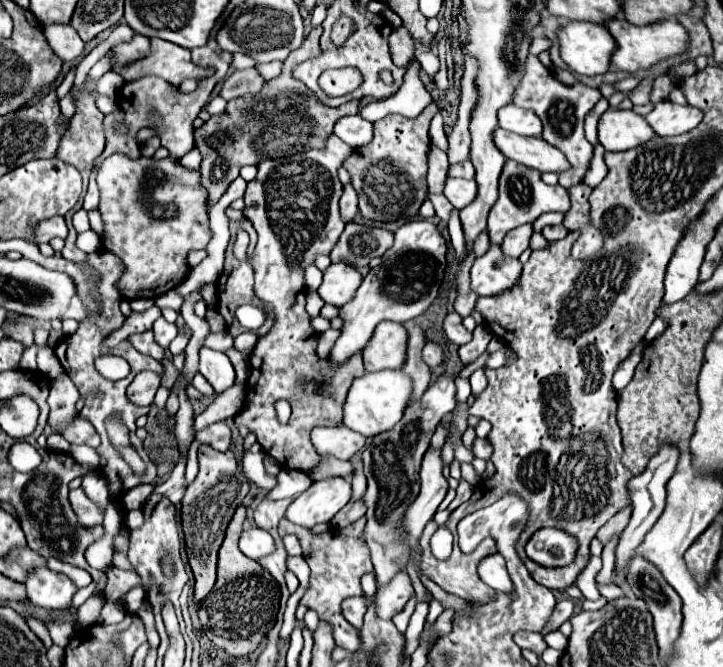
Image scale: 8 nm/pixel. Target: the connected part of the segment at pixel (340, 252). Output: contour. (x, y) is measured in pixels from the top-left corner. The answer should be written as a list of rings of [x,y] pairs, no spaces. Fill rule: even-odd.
[[[347,223],[331,251],[331,261],[343,261],[351,267],[367,267],[371,259],[381,257],[393,245],[393,233],[381,227]]]

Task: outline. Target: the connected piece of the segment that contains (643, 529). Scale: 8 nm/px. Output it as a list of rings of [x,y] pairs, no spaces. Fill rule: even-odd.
[[[665,445],[657,457],[647,465],[647,469],[633,477],[629,483],[627,483],[627,491],[629,491],[629,499],[631,499],[631,505],[633,505],[633,515],[631,515],[631,521],[629,525],[625,527],[623,535],[621,535],[621,543],[617,547],[617,567],[625,567],[625,563],[629,563],[631,559],[631,551],[641,543],[643,535],[651,529],[651,525],[657,521],[657,517],[663,513],[665,509],[665,497],[667,497],[667,491],[665,491],[665,485],[667,481],[671,479],[673,471],[675,471],[675,463],[677,463],[677,457],[679,457],[679,449],[677,447],[671,447],[671,445]]]

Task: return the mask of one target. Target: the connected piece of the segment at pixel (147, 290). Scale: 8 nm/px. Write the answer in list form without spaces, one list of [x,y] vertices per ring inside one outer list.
[[[113,153],[109,155],[107,159],[103,159],[97,167],[95,167],[95,173],[97,173],[97,185],[99,185],[99,193],[101,193],[101,201],[99,201],[99,213],[101,213],[101,219],[103,219],[103,233],[99,235],[101,237],[101,243],[103,243],[103,249],[107,253],[113,253],[121,259],[123,263],[123,273],[121,273],[121,279],[117,279],[117,291],[121,293],[123,299],[127,301],[133,301],[133,299],[155,299],[159,295],[163,295],[165,291],[173,289],[187,273],[187,253],[189,249],[205,249],[209,237],[211,237],[211,231],[209,231],[209,217],[207,217],[207,211],[205,211],[205,189],[201,187],[199,183],[199,171],[187,171],[179,165],[177,159],[161,159],[161,161],[155,161],[155,159],[147,159],[147,157],[139,157],[139,159],[131,159],[127,155],[121,155],[121,153]]]

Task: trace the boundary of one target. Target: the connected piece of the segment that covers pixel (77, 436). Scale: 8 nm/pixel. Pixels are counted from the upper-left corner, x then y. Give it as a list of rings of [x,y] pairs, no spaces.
[[[75,417],[71,427],[67,431],[63,431],[63,437],[69,441],[69,443],[75,443],[75,445],[89,445],[85,441],[85,435],[87,435],[87,425],[85,425],[87,419],[83,417]]]

